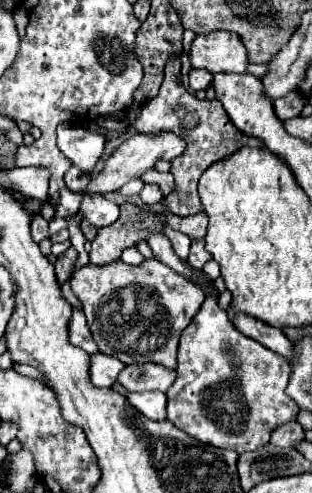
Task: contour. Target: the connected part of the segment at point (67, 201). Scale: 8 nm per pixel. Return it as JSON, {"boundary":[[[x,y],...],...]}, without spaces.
{"boundary":[[[67,187],[59,193],[59,205],[55,207],[55,213],[59,217],[67,217],[67,215],[75,215],[77,209],[79,209],[79,201],[81,201],[81,195],[69,191]]]}

